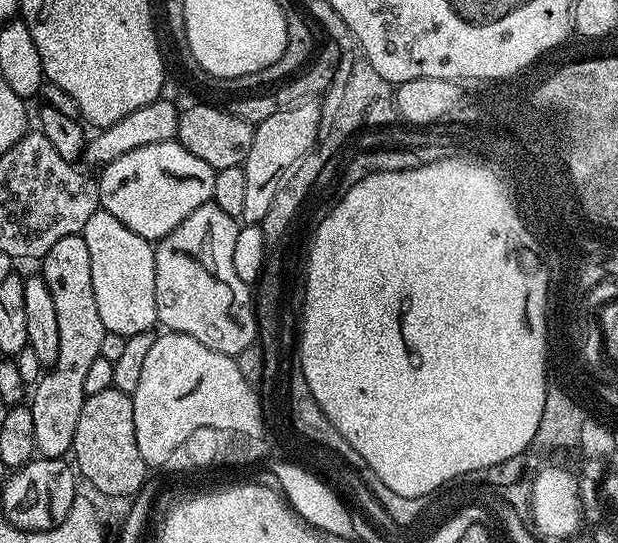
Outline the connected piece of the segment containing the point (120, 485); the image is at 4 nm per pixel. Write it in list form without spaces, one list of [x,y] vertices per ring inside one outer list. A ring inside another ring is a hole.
[[[111,387],[86,398],[80,411],[80,423],[76,423],[72,457],[78,460],[77,472],[86,476],[87,483],[96,492],[106,497],[134,497],[148,481],[148,466],[140,455],[140,447],[136,447],[131,394]]]

